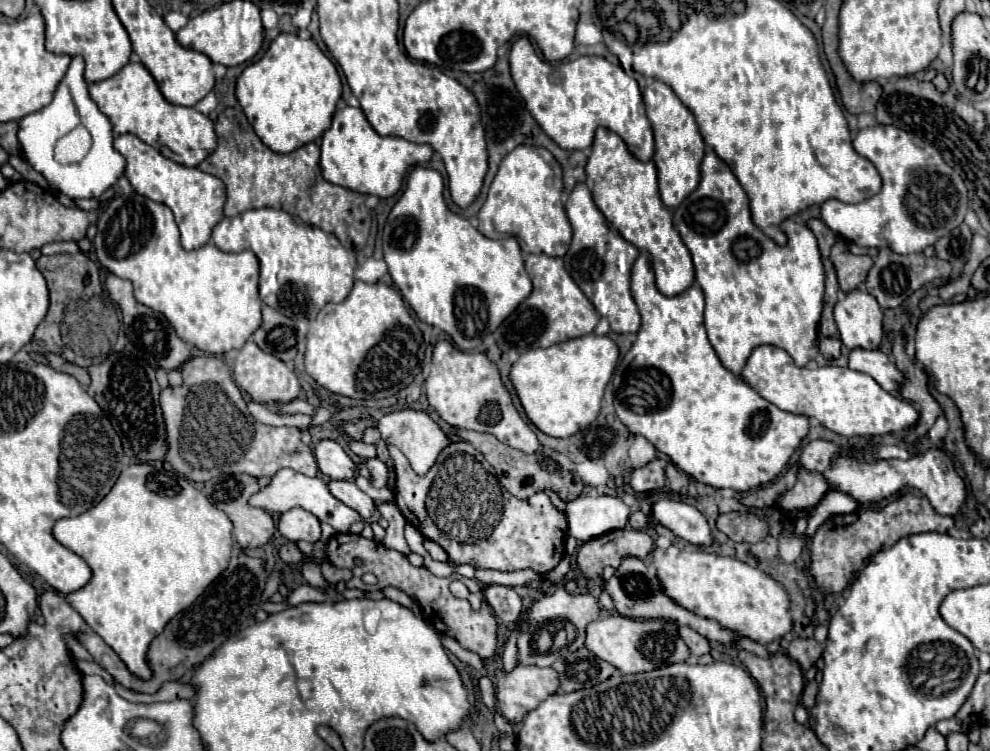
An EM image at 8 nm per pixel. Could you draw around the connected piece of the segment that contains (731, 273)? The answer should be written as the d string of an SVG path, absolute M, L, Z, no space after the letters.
M708 150L702 160L702 180L698 188L674 210L674 226L692 254L696 284L706 296L704 324L710 344L730 372L738 376L750 358L750 352L762 344L772 344L786 350L798 366L806 366L818 356L818 322L824 304L826 272L816 236L808 226L794 222L794 230L784 246L778 246L754 222L750 230L748 196L728 164L720 160L714 150Z

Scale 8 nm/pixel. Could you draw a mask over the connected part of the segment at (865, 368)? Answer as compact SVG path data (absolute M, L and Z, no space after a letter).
M856 348L850 352L848 366L852 370L872 376L882 388L886 388L886 392L898 392L904 382L904 374L896 368L896 364L882 350Z

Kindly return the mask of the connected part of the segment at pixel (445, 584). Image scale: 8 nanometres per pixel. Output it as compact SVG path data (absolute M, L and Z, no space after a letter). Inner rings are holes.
M334 534L330 540L328 540L328 546L326 546L326 556L328 560L338 566L338 568L350 568L354 572L354 578L352 578L352 588L358 588L358 590L364 590L364 592L370 592L370 590L382 590L386 586L394 586L394 588L400 588L404 590L410 598L418 600L422 612L426 614L424 618L430 620L434 624L436 630L440 630L442 634L448 634L452 638L456 638L466 650L472 650L476 654L480 654L482 660L494 656L494 650L496 650L496 644L498 644L498 624L496 624L496 618L490 610L490 606L486 602L482 602L482 608L478 612L474 612L470 608L470 602L468 600L462 600L462 598L456 598L452 596L450 592L450 584L454 580L460 580L468 586L470 592L480 592L480 584L476 580L470 580L470 578L464 578L464 576L450 576L450 578L438 578L434 576L430 570L426 570L424 566L416 568L408 562L408 558L396 550L388 550L386 546L382 546L380 542L376 540L366 540L364 536L360 534ZM360 558L362 560L362 566L356 566L354 560ZM364 572L372 572L378 582L374 586L366 586L360 578Z

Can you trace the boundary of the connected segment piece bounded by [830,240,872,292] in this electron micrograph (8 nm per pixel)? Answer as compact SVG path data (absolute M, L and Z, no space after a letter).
M838 240L834 244L834 248L830 252L830 262L836 270L842 292L850 292L850 290L858 288L866 280L868 270L872 268L872 258L870 256L850 254L850 250L846 248L846 244L842 240Z

